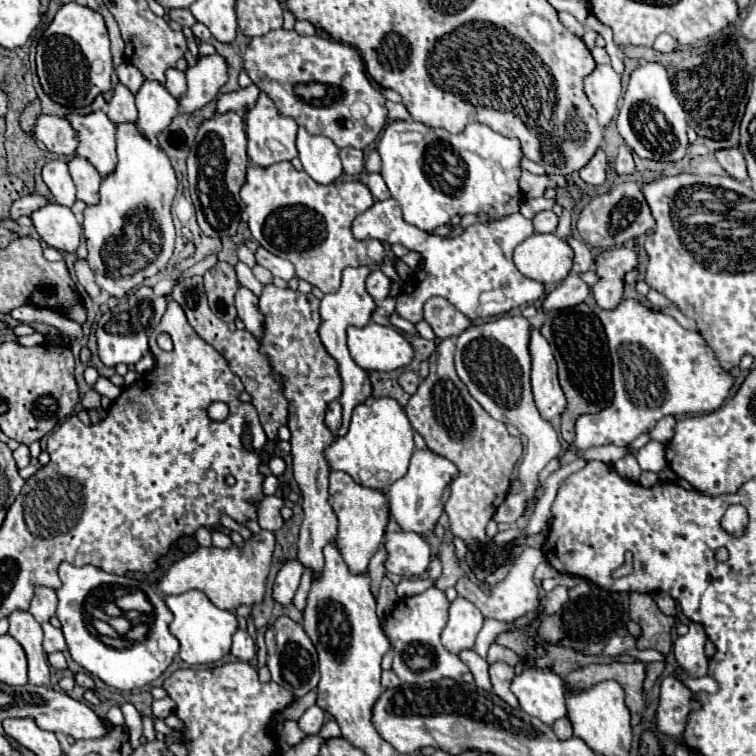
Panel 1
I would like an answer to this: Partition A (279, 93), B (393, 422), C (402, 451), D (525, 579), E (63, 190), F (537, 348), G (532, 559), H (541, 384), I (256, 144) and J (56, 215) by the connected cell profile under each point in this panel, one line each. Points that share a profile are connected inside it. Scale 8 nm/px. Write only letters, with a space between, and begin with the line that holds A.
A
B C
D G
E
F H
I
J

